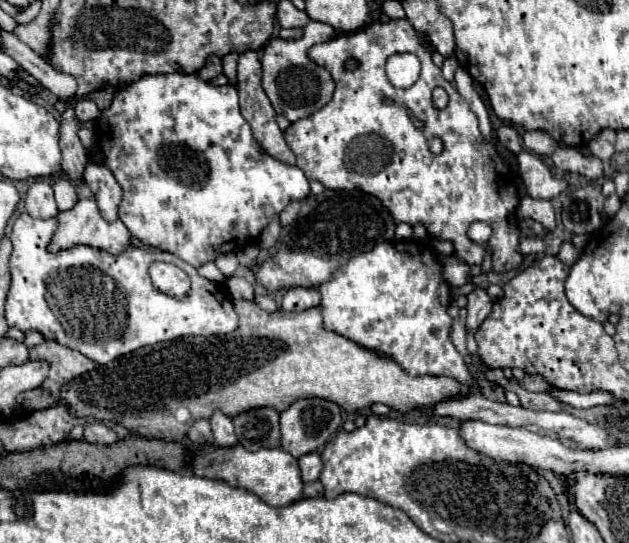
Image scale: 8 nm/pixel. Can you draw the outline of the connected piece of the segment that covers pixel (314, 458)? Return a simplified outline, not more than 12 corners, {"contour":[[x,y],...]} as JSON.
{"contour":[[317,452],[299,458],[303,482],[317,480],[321,456]]}

